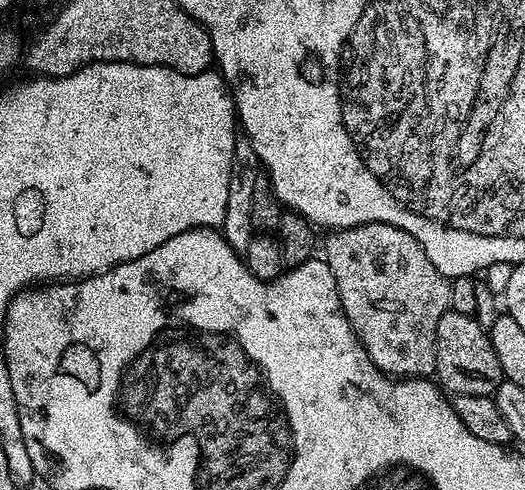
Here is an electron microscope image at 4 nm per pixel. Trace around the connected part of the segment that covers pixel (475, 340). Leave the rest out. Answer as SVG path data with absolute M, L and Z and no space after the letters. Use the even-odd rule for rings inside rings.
M451 308L439 316L439 328L435 328L435 378L442 391L450 395L493 396L503 380L499 356L495 356L489 331L484 325L481 327L477 320L474 315L455 312Z

